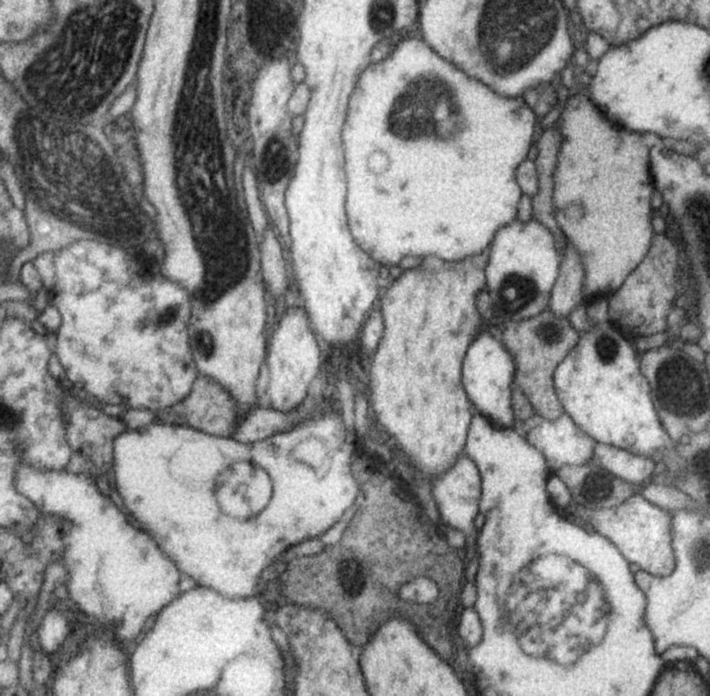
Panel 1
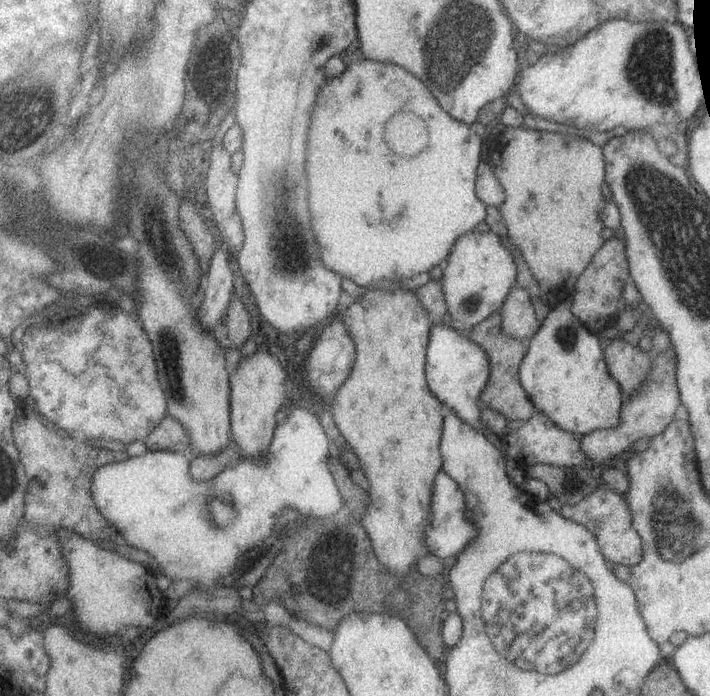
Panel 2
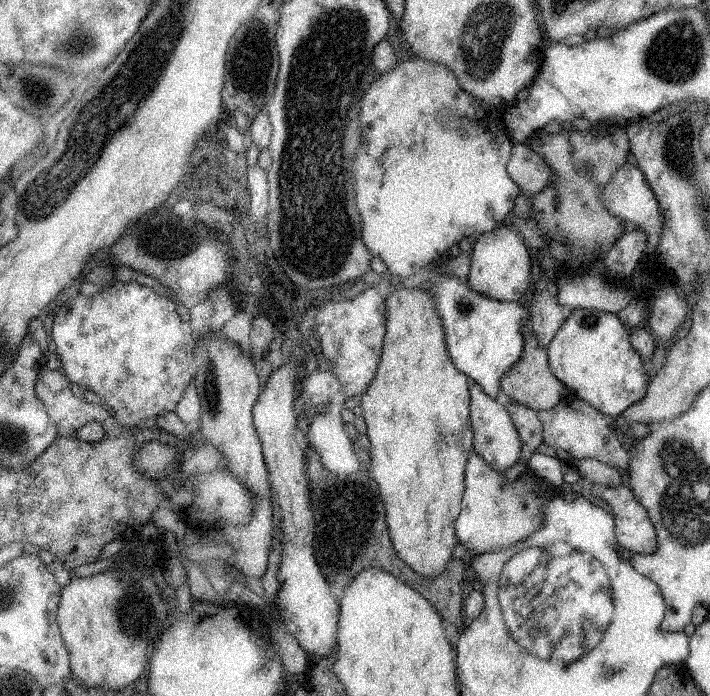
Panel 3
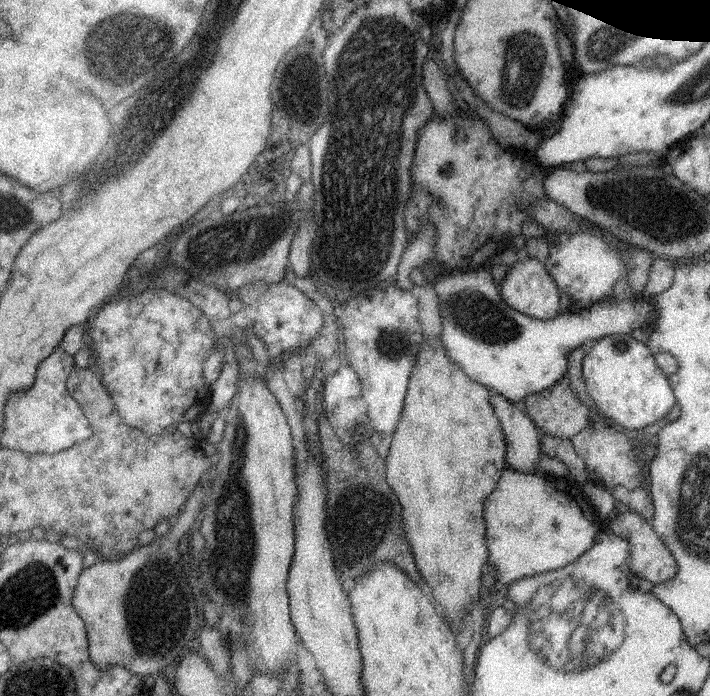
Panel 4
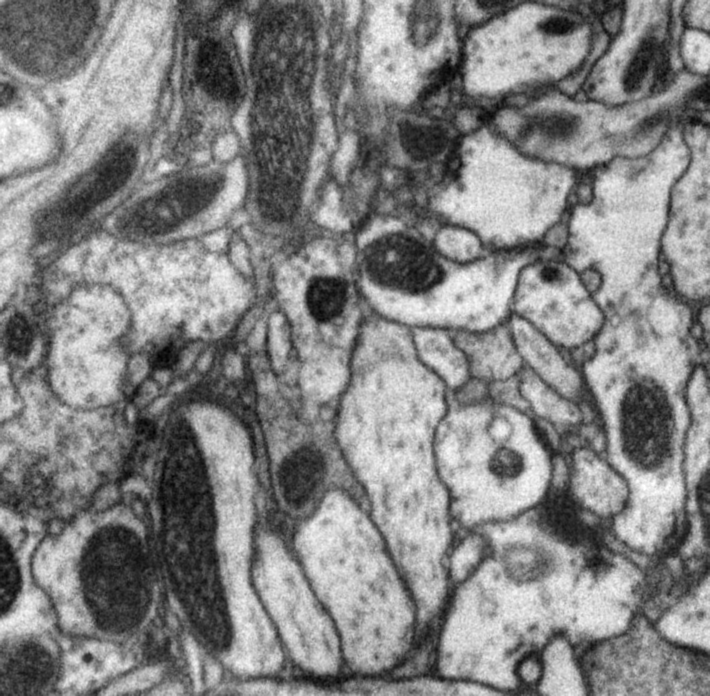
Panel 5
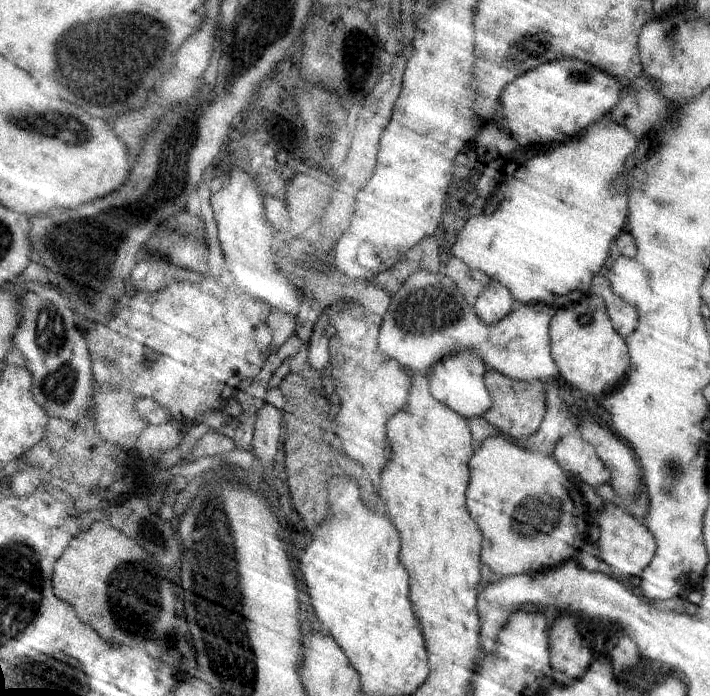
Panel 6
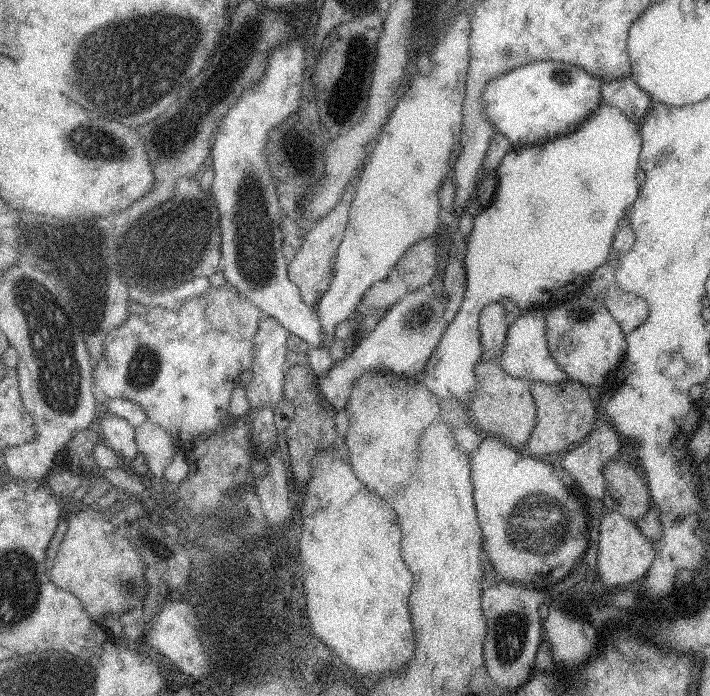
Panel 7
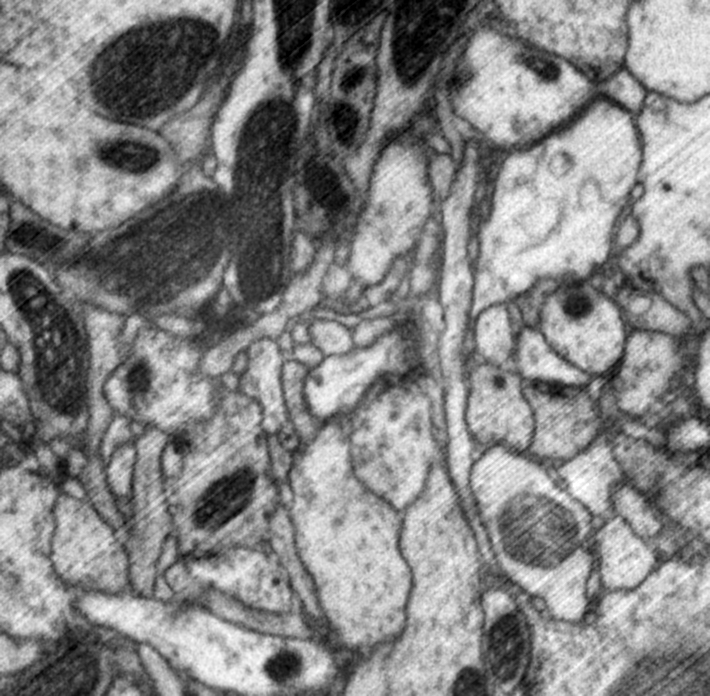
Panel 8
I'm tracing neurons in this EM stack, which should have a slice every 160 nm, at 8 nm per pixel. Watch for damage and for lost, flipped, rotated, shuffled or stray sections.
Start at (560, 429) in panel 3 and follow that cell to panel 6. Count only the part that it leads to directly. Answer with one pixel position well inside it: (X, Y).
(573, 454)

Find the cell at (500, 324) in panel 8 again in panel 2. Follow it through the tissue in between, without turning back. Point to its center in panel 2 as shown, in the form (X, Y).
(478, 274)

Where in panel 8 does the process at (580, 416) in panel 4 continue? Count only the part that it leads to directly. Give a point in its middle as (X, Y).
(495, 413)

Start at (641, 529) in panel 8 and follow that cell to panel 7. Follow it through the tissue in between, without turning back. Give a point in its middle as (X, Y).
(625, 492)

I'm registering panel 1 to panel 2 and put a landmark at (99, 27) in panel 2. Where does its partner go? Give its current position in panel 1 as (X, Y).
(159, 0)

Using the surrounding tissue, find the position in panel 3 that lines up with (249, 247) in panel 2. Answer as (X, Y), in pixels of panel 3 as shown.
(280, 219)

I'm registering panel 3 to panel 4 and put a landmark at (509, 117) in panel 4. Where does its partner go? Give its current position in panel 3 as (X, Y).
(465, 99)

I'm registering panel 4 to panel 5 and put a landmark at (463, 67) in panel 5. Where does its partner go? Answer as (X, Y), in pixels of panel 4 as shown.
(553, 131)

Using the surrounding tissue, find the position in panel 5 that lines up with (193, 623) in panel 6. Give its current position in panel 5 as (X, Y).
(172, 594)

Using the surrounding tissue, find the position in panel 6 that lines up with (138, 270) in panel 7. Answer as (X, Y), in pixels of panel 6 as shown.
(138, 270)

